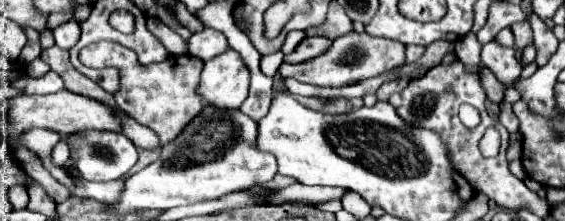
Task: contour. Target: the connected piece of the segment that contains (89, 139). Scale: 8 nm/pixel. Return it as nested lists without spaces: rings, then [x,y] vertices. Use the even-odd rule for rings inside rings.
[[[81,132],[69,138],[71,156],[75,156],[75,144],[79,144],[79,164],[77,170],[85,180],[107,182],[125,176],[137,164],[137,150],[133,142],[121,132]],[[83,140],[83,144],[79,144]]]

